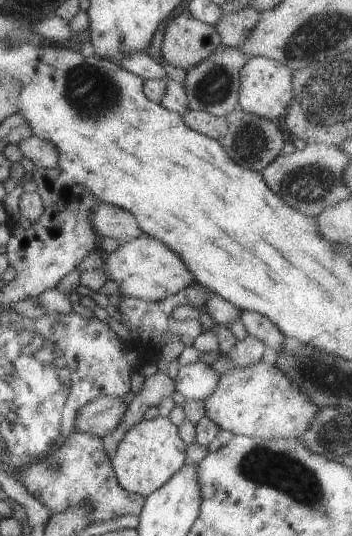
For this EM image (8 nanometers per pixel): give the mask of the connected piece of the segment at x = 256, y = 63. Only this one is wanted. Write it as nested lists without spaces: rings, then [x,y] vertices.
[[[256,56],[249,58],[240,70],[238,106],[247,114],[267,120],[282,121],[288,104],[293,100],[291,69],[270,58]]]

